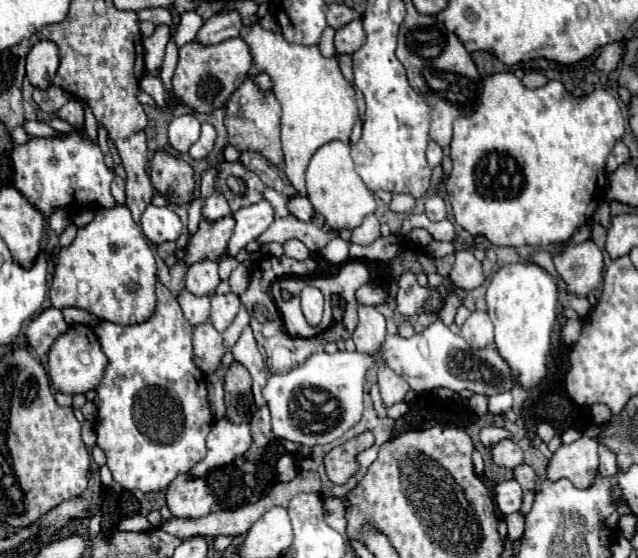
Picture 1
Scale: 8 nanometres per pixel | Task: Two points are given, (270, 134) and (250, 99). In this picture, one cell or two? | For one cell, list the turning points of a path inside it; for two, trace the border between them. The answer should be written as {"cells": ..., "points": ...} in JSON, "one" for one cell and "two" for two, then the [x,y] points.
{"cells":"one","points":[[260,116]]}

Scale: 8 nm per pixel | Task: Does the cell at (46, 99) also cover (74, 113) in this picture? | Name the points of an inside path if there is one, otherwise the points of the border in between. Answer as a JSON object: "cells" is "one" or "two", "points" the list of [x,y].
{"cells":"two","points":[[55,116],[56,112],[71,97]]}

